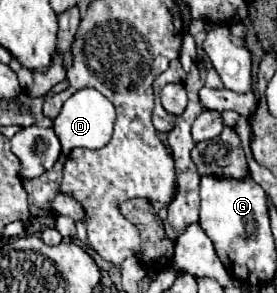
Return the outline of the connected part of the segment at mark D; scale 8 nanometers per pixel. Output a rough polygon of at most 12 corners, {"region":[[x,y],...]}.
{"region":[[95,89],[65,101],[53,129],[63,155],[105,147],[113,103]]}

